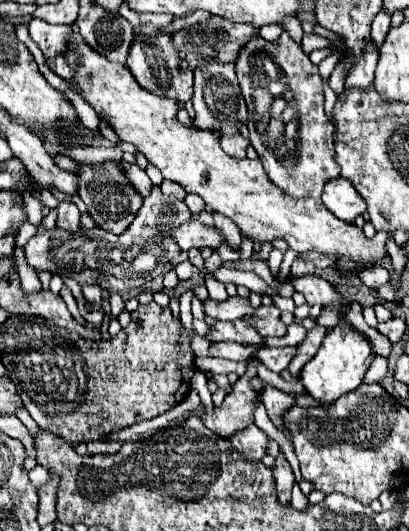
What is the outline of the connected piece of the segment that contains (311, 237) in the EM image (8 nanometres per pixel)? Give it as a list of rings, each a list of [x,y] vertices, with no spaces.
[[[72,23],[72,35],[68,37],[66,49],[62,51],[66,63],[74,69],[74,77],[72,83],[78,87],[78,91],[82,93],[84,101],[88,101],[88,105],[96,111],[102,113],[110,127],[118,133],[118,137],[122,141],[134,143],[140,153],[144,153],[144,157],[160,169],[160,173],[164,175],[164,179],[170,179],[178,185],[182,185],[186,189],[186,193],[196,193],[204,199],[204,203],[212,209],[218,211],[226,217],[230,217],[240,231],[248,233],[252,241],[274,241],[276,237],[286,239],[286,243],[290,245],[290,249],[298,251],[298,253],[308,253],[308,251],[318,251],[318,253],[338,253],[342,255],[342,259],[338,261],[338,269],[342,273],[352,273],[356,275],[352,269],[358,265],[366,265],[366,263],[378,263],[384,255],[386,255],[386,239],[388,235],[384,231],[378,231],[372,239],[368,239],[360,227],[356,225],[346,225],[344,221],[338,221],[324,205],[320,199],[294,199],[284,195],[266,175],[262,163],[258,159],[250,161],[250,159],[232,159],[230,155],[226,155],[222,151],[222,147],[218,145],[218,139],[210,133],[210,131],[192,131],[186,125],[182,125],[178,121],[178,101],[174,99],[158,99],[152,93],[148,93],[146,89],[142,89],[132,73],[124,67],[124,65],[114,65],[110,61],[106,61],[106,57],[102,57],[100,53],[96,53],[94,49],[90,49],[90,45],[86,45],[86,41],[80,35],[80,29],[76,23]]]

